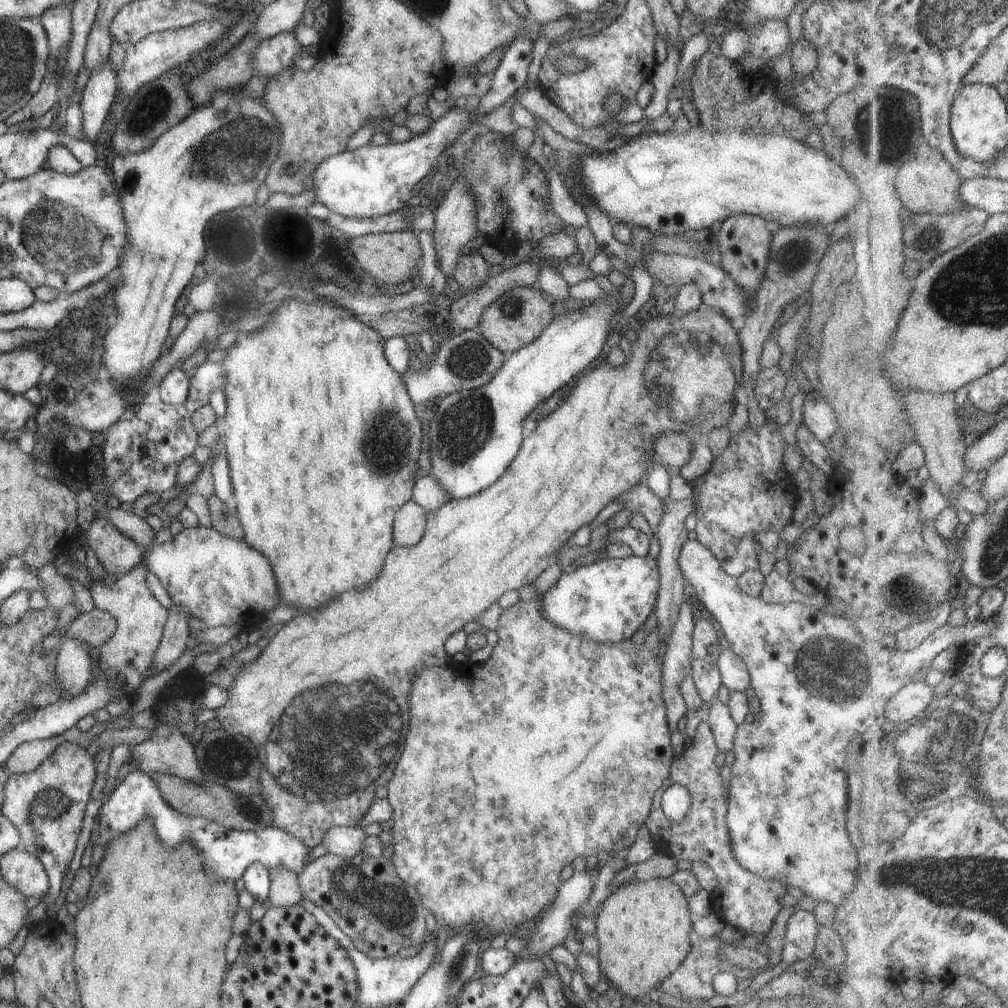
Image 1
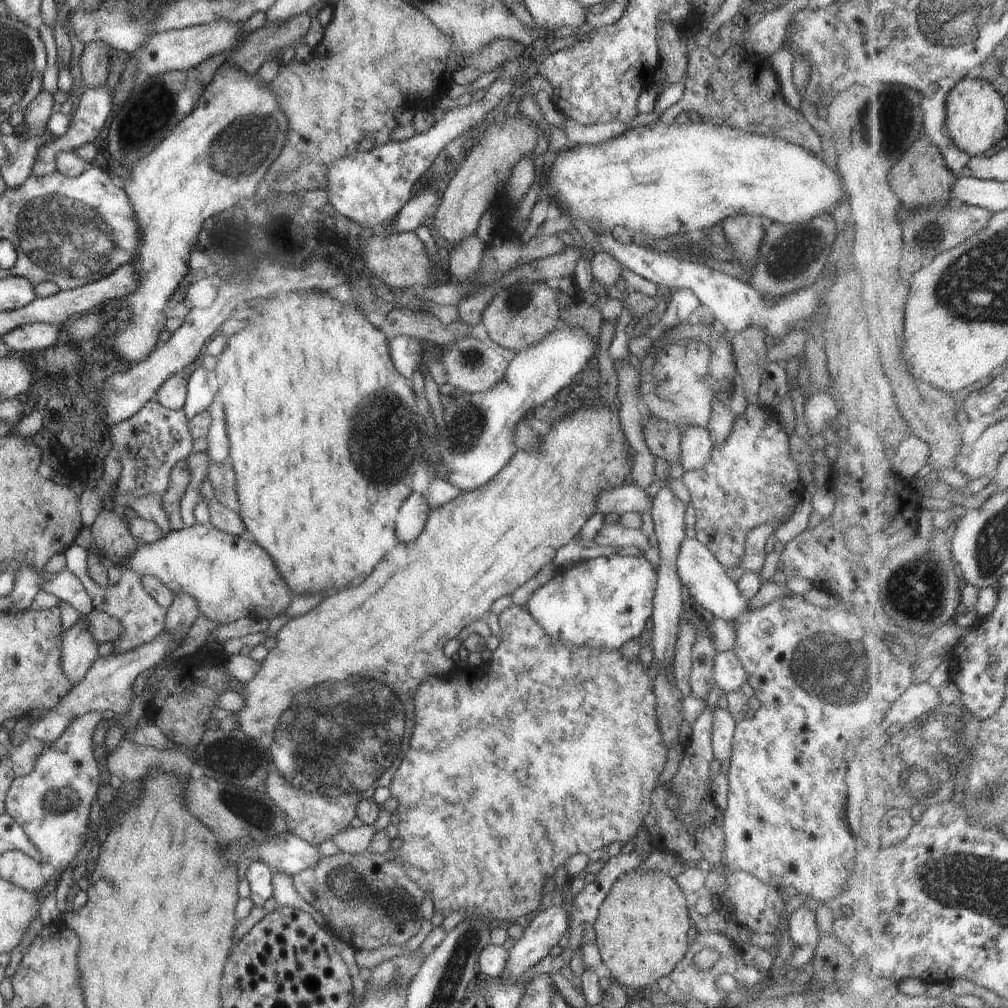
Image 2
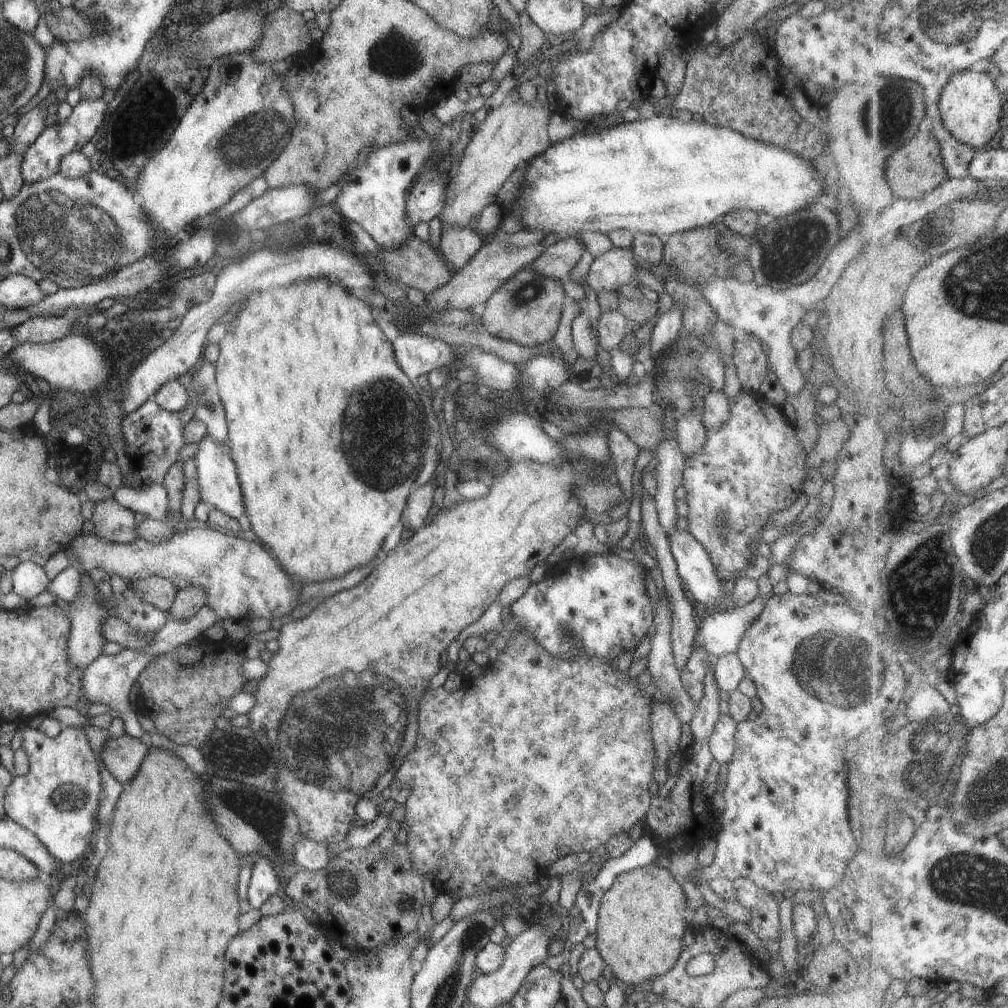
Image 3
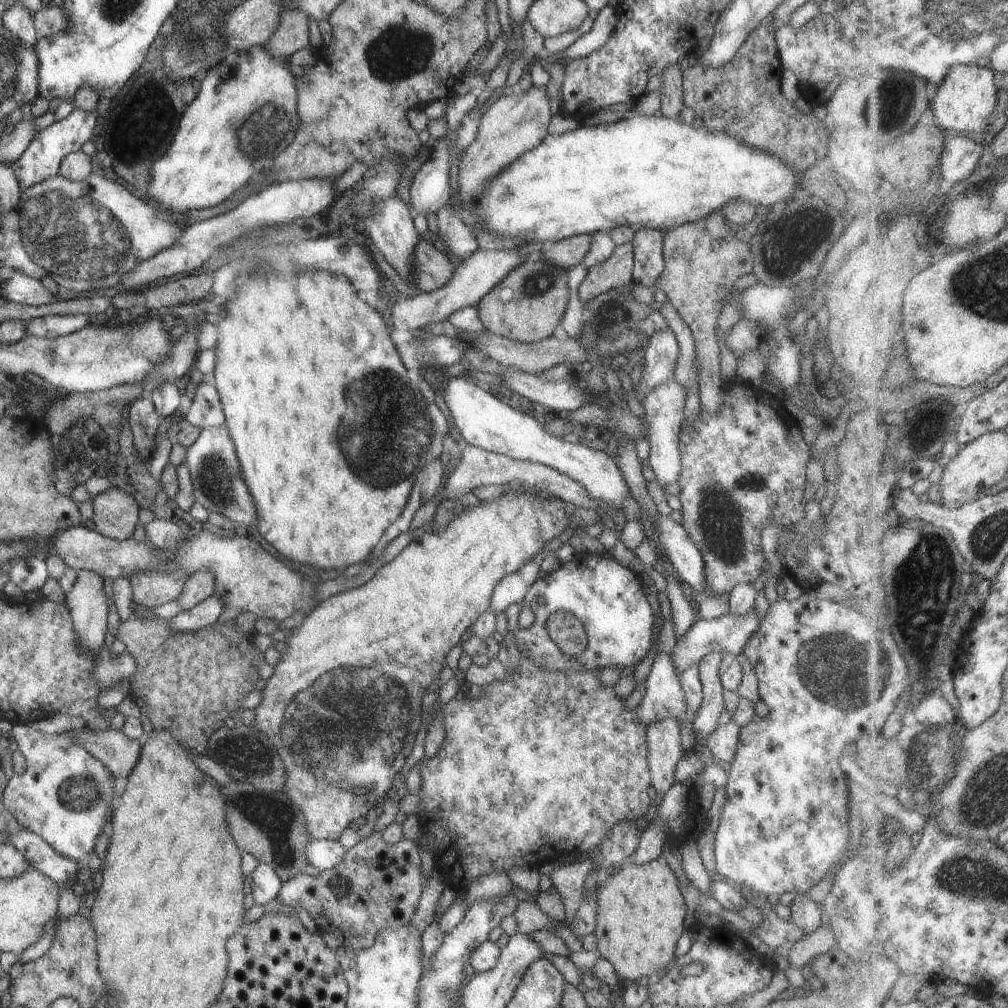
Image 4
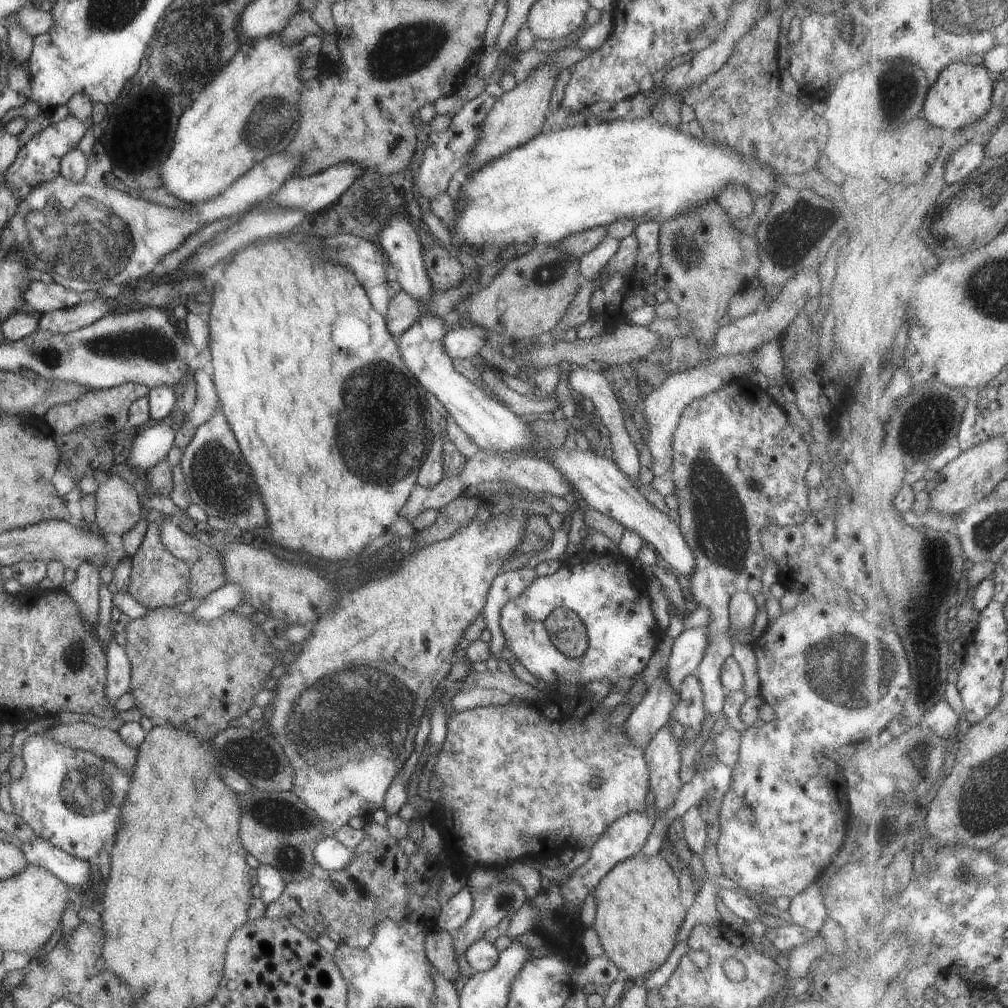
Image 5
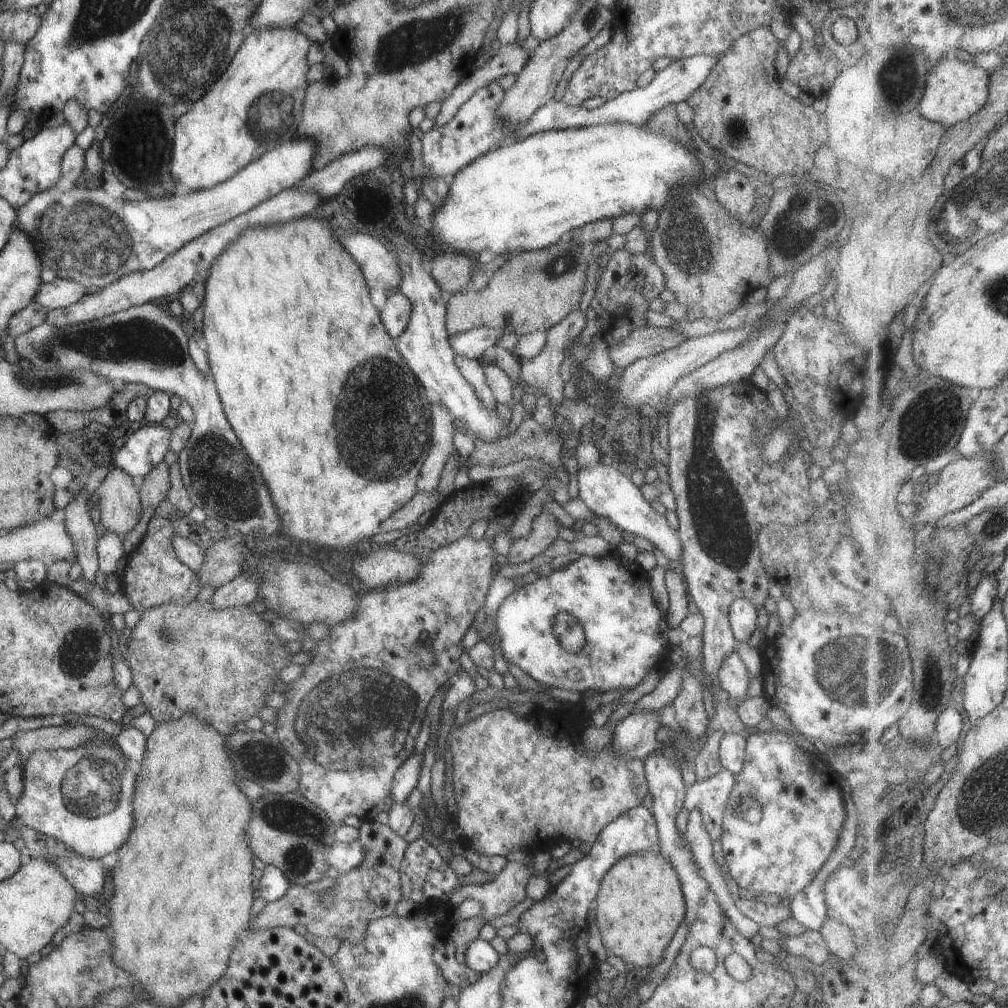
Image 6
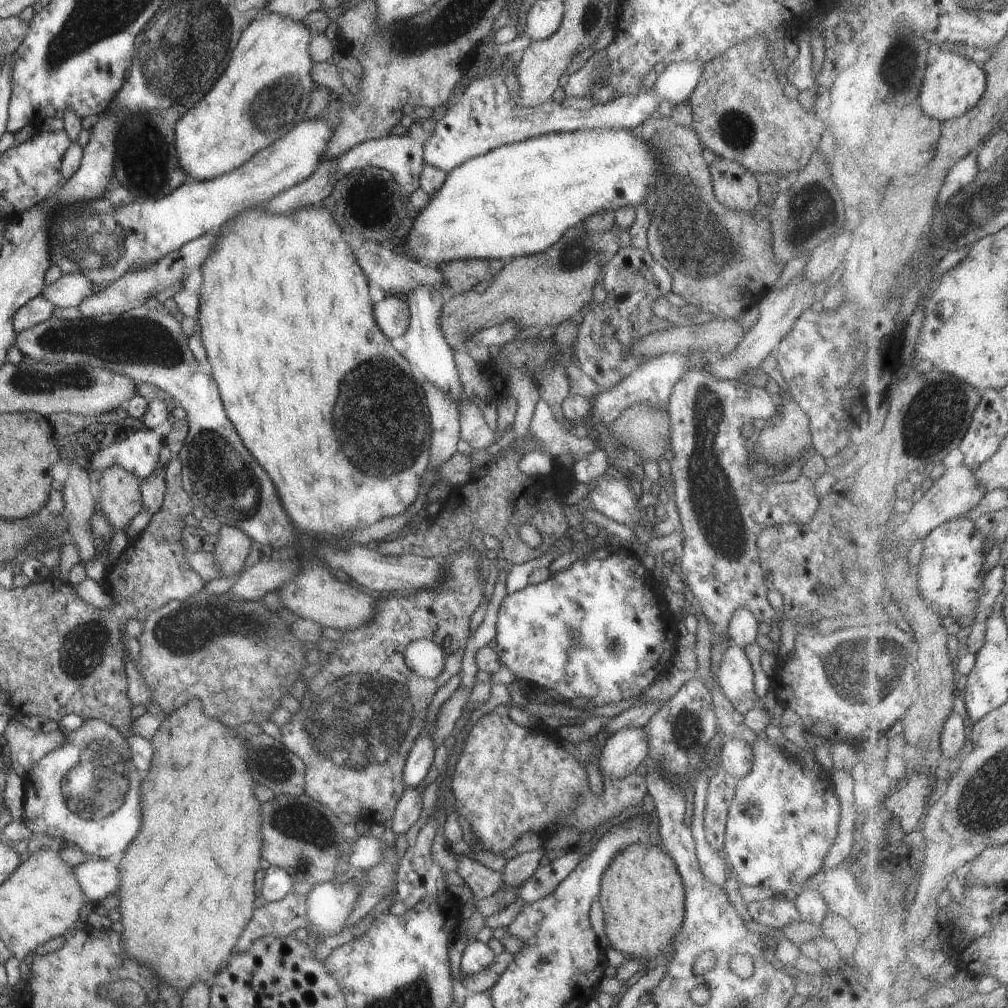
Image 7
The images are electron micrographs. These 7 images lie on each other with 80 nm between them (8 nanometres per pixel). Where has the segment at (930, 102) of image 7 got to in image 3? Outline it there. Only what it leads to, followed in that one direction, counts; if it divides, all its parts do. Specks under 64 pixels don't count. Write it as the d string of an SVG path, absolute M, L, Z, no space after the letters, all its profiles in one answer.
M963 71L955 73L942 92L940 109L943 124L949 132L952 132L960 141L971 145L976 150L982 149L991 142L991 138L1000 134L1001 110L1006 96L997 88L993 79L994 71L977 73Z

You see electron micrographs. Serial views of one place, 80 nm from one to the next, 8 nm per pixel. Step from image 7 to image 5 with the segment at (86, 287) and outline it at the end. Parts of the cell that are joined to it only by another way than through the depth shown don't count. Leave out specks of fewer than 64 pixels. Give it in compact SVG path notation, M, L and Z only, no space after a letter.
M36 279L31 281L22 293L20 292L20 297L27 307L35 309L38 313L44 313L45 311L70 307L81 301L89 301L99 294L95 291L77 292L60 284L44 284Z

